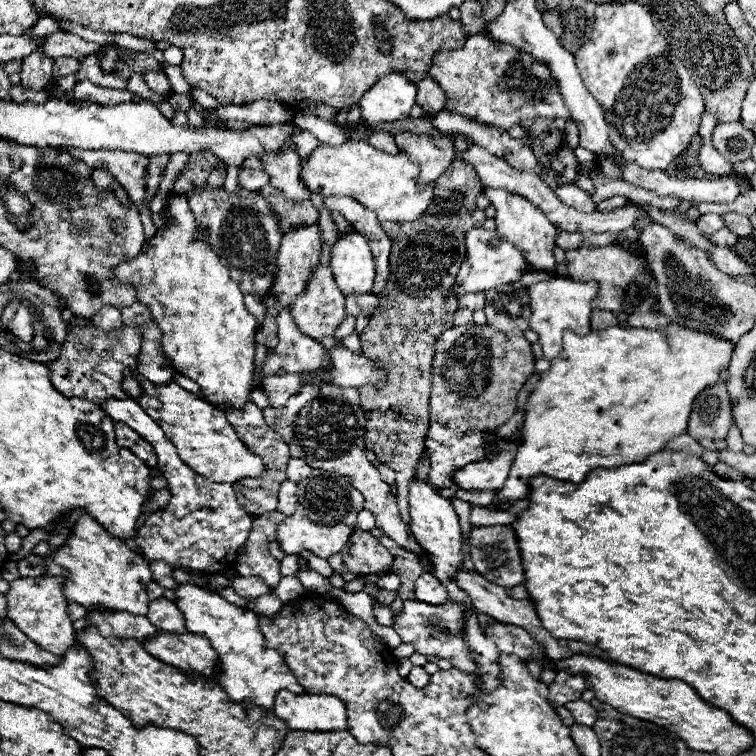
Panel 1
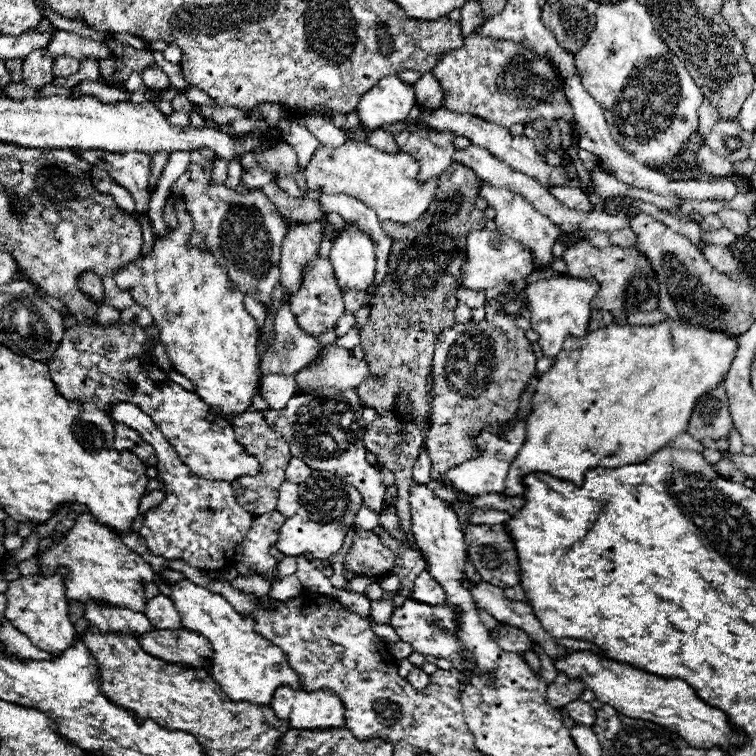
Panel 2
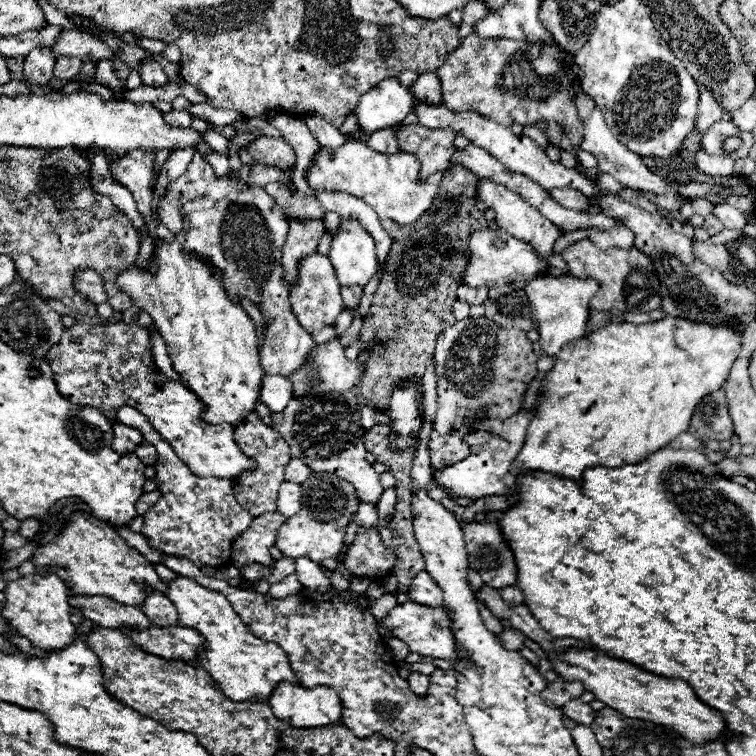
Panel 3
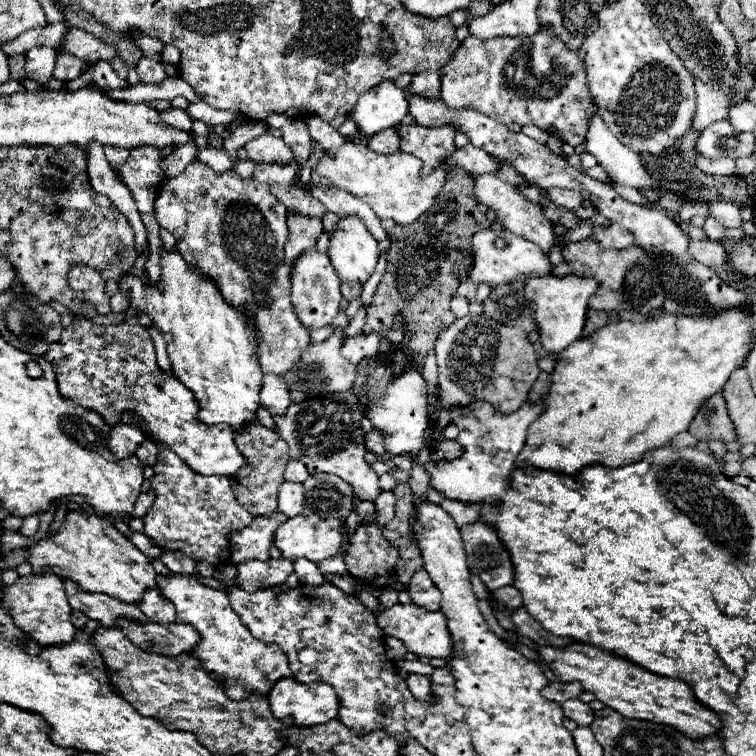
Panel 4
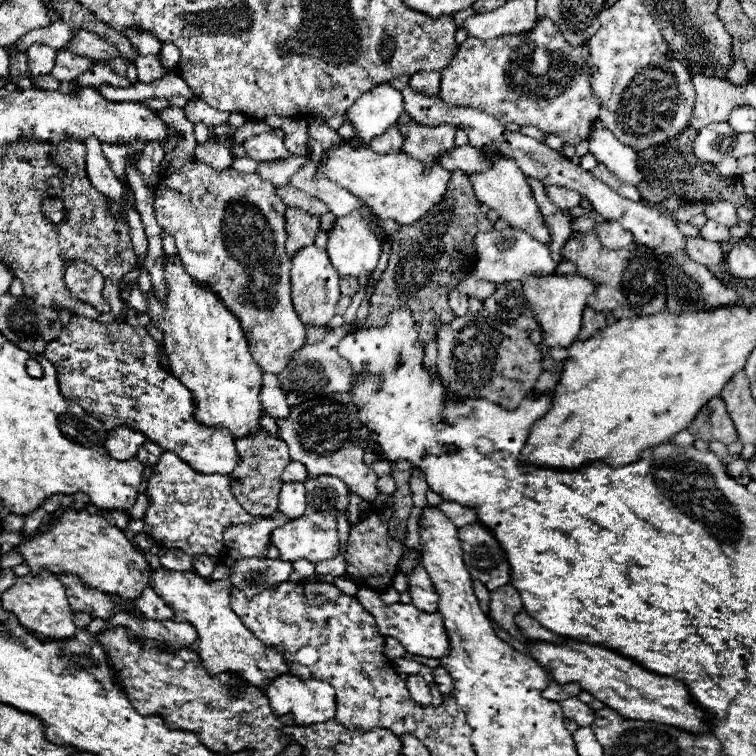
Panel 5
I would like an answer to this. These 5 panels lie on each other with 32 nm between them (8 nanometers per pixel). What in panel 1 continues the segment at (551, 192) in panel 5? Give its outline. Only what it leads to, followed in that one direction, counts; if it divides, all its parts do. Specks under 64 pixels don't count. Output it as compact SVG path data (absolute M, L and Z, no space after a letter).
M562 186L554 190L556 196L560 196L560 200L564 200L564 204L580 210L580 212L594 212L596 204L590 200L590 194L580 190L578 186Z

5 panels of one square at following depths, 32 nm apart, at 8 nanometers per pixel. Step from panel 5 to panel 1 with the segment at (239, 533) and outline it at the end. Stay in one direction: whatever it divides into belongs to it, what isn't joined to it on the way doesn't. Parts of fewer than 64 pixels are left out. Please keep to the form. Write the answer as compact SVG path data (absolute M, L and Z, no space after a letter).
M274 510L254 520L248 540L244 542L244 548L236 554L234 568L238 570L238 574L260 576L270 588L274 588L280 582L280 562L270 554L269 546L277 539L278 525L285 518L284 514Z

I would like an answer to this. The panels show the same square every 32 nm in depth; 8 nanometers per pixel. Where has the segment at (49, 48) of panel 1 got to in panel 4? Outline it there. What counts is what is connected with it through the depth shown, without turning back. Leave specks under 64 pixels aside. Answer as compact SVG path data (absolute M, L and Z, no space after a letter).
M70 30L64 44L58 48L58 52L70 52L90 62L112 60L116 56L116 50L110 44L104 44L100 38L84 30Z

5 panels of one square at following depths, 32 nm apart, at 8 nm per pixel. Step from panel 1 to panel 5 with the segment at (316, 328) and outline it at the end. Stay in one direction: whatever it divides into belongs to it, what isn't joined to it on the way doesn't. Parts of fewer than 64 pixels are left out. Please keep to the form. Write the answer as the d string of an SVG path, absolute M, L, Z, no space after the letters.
M316 244L302 248L292 258L292 304L302 322L310 322L314 326L324 326L334 316L334 306L340 298L340 286L338 286L338 272L328 260L326 250L318 248Z

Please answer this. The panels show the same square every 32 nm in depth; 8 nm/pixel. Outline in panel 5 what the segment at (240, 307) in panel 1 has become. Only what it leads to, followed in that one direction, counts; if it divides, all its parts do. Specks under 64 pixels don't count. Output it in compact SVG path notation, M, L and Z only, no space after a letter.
M166 260L166 284L166 302L158 302L154 294L150 300L144 300L134 282L124 288L122 296L132 308L148 314L152 324L162 330L168 370L192 392L192 398L196 400L194 420L208 424L210 428L224 424L232 436L250 436L252 432L258 432L262 428L262 370L250 356L240 320L222 306L212 290L204 290L194 284L184 272L180 260Z

